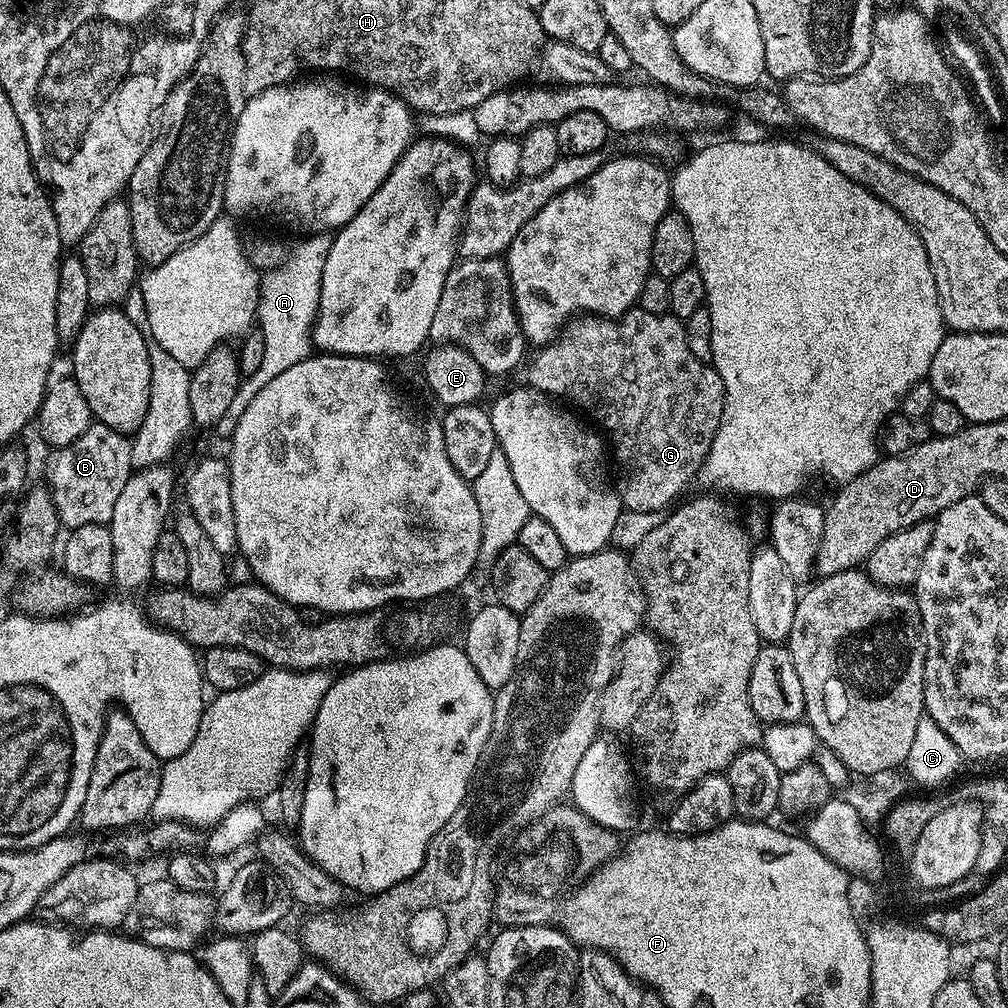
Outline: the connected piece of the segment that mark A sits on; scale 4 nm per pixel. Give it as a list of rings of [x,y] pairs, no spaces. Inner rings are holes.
[[[318,232],[309,235],[305,240],[308,241],[298,245],[293,252],[291,249],[277,268],[267,269],[260,277],[256,324],[262,330],[266,358],[262,358],[262,363],[258,365],[258,370],[254,370],[254,374],[241,379],[238,394],[234,394],[230,410],[226,410],[226,418],[216,424],[215,435],[231,438],[242,410],[250,406],[258,390],[278,378],[278,374],[290,370],[290,366],[298,366],[298,362],[313,355],[312,323],[316,320],[318,302],[322,294],[322,269],[326,267],[326,254],[330,254],[332,236],[326,232]]]

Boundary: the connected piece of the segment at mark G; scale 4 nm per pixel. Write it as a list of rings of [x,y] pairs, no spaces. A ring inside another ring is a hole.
[[[639,306],[615,318],[584,314],[566,323],[560,335],[551,344],[543,345],[532,365],[531,360],[527,365],[527,383],[531,387],[567,402],[600,423],[599,431],[606,437],[611,455],[616,455],[614,468],[620,471],[620,503],[627,511],[667,509],[673,503],[671,500],[695,481],[720,425],[724,409],[722,378],[711,363],[690,354],[684,326],[685,321],[677,316],[646,314]]]

